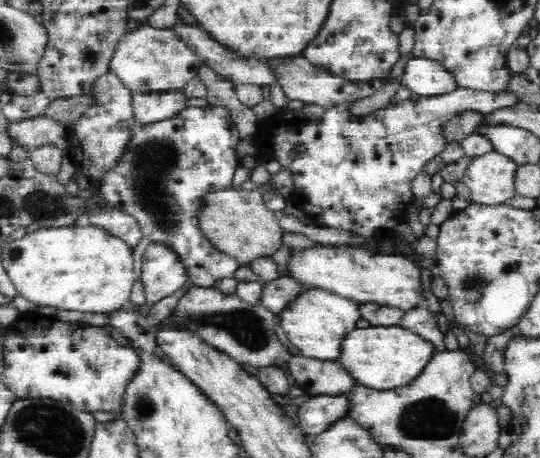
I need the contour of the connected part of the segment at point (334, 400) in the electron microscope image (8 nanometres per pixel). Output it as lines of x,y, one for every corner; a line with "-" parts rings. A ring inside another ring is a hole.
310,395
299,406
298,422
304,435
316,436
332,424
349,416
350,399
347,395

